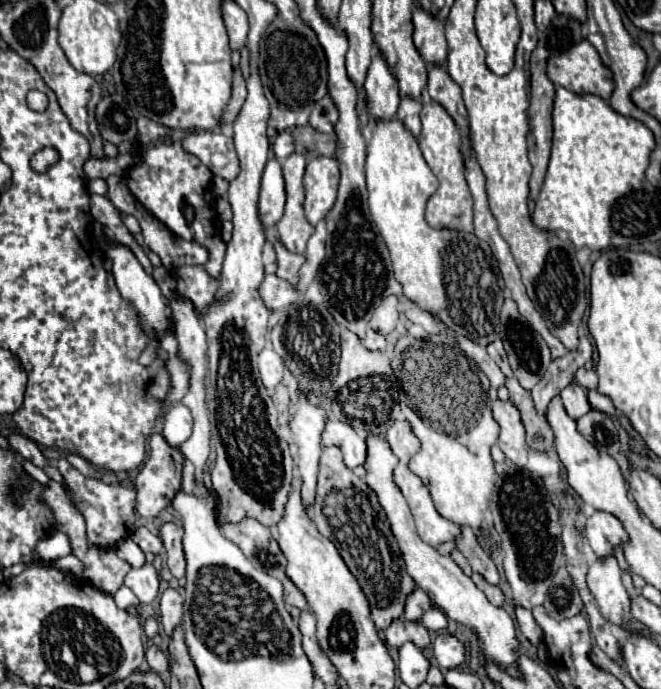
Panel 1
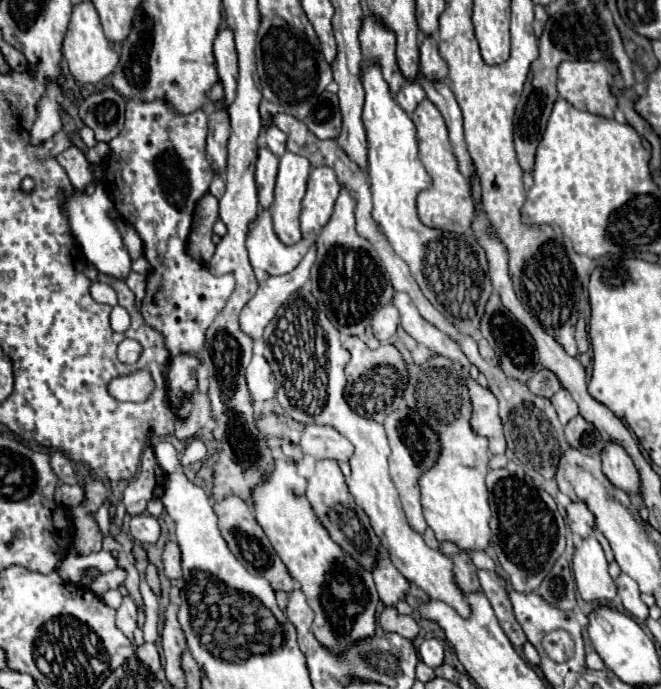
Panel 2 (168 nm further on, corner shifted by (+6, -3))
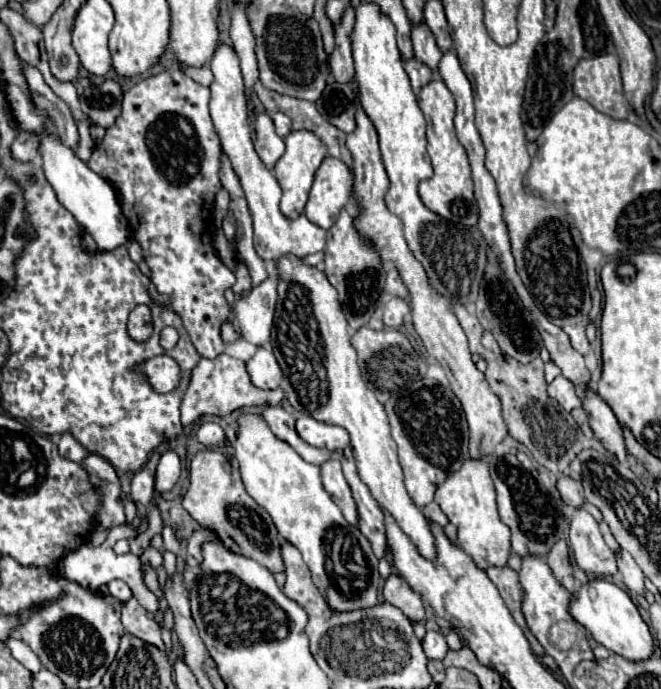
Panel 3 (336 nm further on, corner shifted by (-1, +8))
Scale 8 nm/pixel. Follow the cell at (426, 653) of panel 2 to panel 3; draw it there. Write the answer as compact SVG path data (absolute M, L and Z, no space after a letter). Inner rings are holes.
M427 632L421 644L423 644L423 652L427 654L429 660L443 660L449 650L441 632Z

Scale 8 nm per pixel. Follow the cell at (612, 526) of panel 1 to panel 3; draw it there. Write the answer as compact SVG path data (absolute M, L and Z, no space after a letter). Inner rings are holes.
M561 476L557 480L557 490L559 490L561 500L565 504L569 504L573 508L583 506L583 502L585 502L585 498L583 498L583 486L577 480L573 480L571 476Z

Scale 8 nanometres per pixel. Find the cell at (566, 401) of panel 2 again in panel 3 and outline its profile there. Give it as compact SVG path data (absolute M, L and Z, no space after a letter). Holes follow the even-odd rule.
M557 376L549 386L547 386L547 394L557 400L567 412L571 412L573 408L581 406L581 398L577 394L577 388L575 384L571 384L571 380L563 378L563 376Z

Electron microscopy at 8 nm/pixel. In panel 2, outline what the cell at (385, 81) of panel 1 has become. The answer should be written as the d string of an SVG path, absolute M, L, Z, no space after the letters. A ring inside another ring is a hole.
M368 15L360 29L360 45L362 45L364 59L382 69L384 81L390 85L390 91L396 95L398 89L406 83L406 79L402 77L402 73L396 65L394 33L388 31L382 23L378 23L376 17Z

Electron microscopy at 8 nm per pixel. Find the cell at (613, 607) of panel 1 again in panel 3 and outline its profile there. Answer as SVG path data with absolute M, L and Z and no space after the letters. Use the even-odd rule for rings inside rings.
M575 508L571 516L569 544L573 548L579 568L587 574L607 578L617 572L615 554L605 544L597 520L585 508Z

